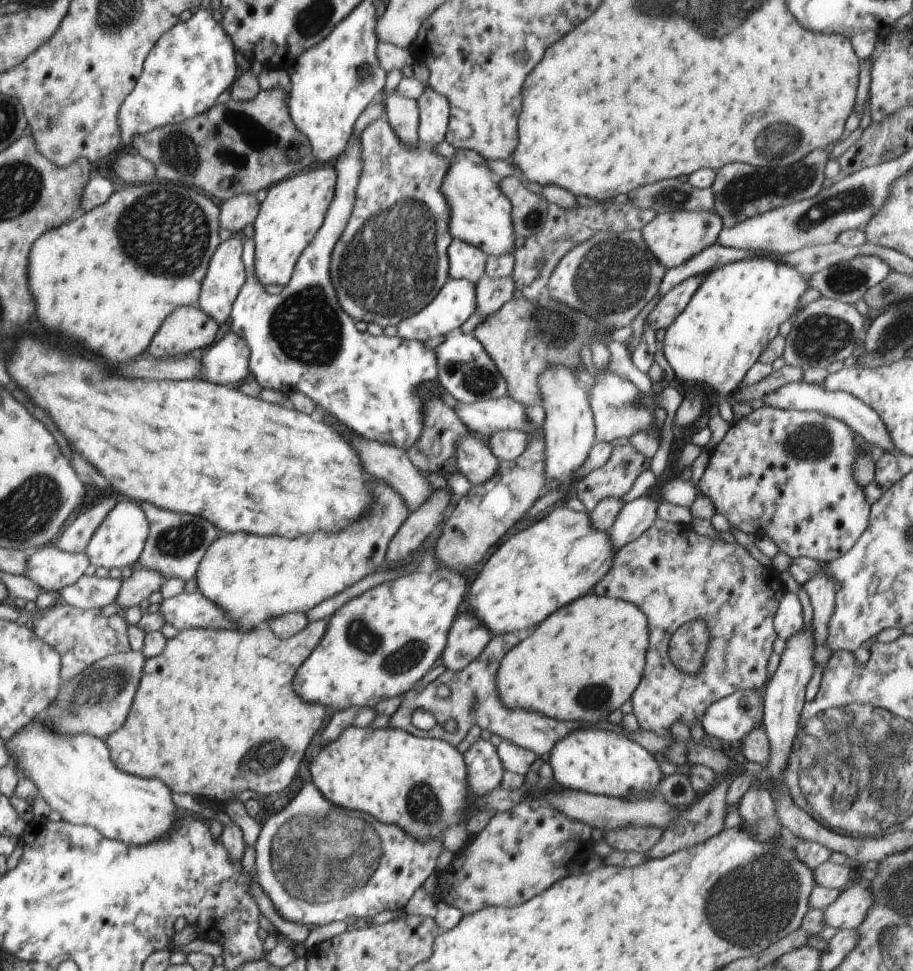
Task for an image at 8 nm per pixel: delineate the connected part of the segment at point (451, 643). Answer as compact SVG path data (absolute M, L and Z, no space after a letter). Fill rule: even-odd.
M470 611L455 619L450 627L447 643L442 653L442 662L447 669L462 670L468 666L493 637L490 629Z

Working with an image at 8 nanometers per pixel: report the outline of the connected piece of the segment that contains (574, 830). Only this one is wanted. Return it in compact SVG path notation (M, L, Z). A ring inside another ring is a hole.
M529 796L515 807L496 813L488 824L454 855L449 866L441 870L438 894L446 904L459 908L464 914L486 907L515 907L548 890L557 880L579 874L592 855L594 840L591 826L572 820L548 804L532 810Z

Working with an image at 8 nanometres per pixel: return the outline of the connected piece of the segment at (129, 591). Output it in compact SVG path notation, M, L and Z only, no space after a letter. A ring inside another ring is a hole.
M142 567L136 570L130 578L122 581L119 595L115 600L122 609L126 607L136 606L144 598L148 598L150 594L158 592L164 584L165 576L157 570Z

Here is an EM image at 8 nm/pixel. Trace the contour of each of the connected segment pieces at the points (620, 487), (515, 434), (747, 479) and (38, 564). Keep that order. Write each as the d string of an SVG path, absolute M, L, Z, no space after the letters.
M630 443L625 446L614 447L613 453L604 466L593 470L577 482L576 497L581 500L586 511L590 513L602 499L622 498L632 488L632 484L634 484L638 475L650 469L650 463L651 459L644 458Z
M508 429L492 433L486 440L499 461L513 461L525 451L529 436L524 431Z
M766 405L753 410L751 414L741 418L738 422L732 423L726 432L726 436L710 453L708 465L699 481L699 489L713 502L717 512L724 516L732 527L735 526L742 532L754 534L757 539L769 536L779 550L788 554L792 559L808 557L817 560L819 563L829 563L846 554L846 551L856 544L868 526L871 504L866 501L863 488L853 480L853 466L862 447L859 436L843 420L815 410L779 409Z
M48 544L28 554L23 575L30 578L41 591L58 594L84 575L90 564L91 560L85 550L71 553Z

